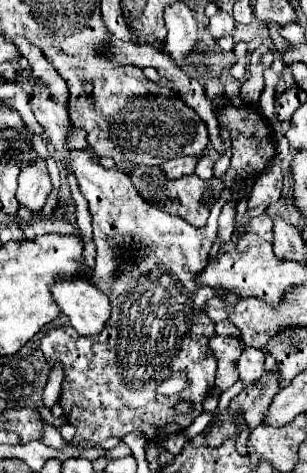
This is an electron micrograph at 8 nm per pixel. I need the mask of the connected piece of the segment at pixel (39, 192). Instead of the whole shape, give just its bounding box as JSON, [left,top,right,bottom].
[17,160,51,214]

